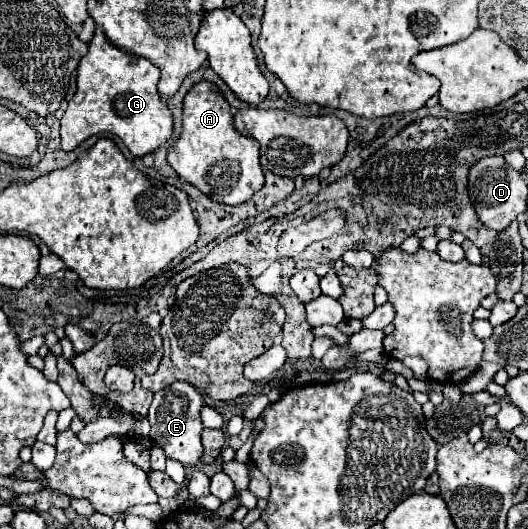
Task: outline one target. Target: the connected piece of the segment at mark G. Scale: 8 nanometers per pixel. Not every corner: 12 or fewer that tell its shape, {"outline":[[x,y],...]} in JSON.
{"outline":[[97,27],[61,119],[61,149],[97,133],[157,151],[173,115],[159,69]]}

